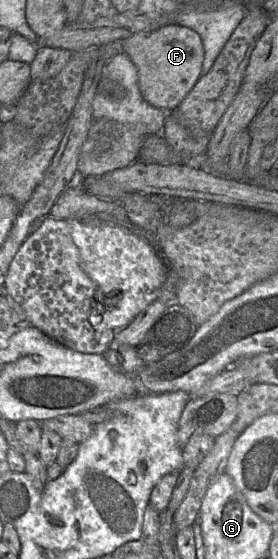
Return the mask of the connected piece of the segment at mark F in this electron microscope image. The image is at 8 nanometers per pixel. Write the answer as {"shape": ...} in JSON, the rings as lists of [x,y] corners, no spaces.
{"shape":[[[167,24],[154,31],[139,33],[122,41],[122,51],[138,72],[141,94],[150,105],[169,113],[176,109],[201,77],[204,48],[194,30]]]}

